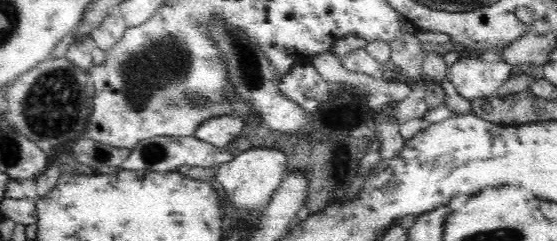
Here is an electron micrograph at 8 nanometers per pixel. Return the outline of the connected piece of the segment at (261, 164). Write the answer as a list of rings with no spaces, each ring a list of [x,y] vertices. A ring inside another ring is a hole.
[[[251,147],[248,151],[240,152],[228,163],[217,168],[216,179],[221,183],[223,191],[228,196],[228,203],[237,211],[252,211],[258,215],[269,205],[271,195],[279,189],[285,179],[288,168],[287,156],[274,147]]]

